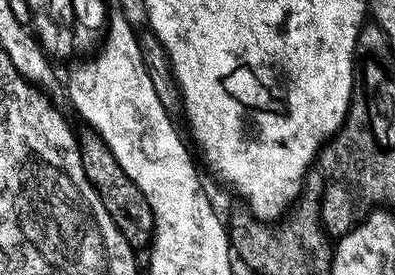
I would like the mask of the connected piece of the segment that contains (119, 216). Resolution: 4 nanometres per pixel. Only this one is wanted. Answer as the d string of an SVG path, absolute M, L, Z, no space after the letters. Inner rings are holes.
M85 128L77 134L77 147L81 157L81 167L99 200L103 200L103 208L107 208L107 216L115 220L115 228L123 232L127 244L134 251L141 252L152 243L153 240L153 213L151 204L147 204L147 196L135 188L135 180L119 168L119 160L111 156L111 148L101 139L95 131ZM142 249L142 250L141 250Z

